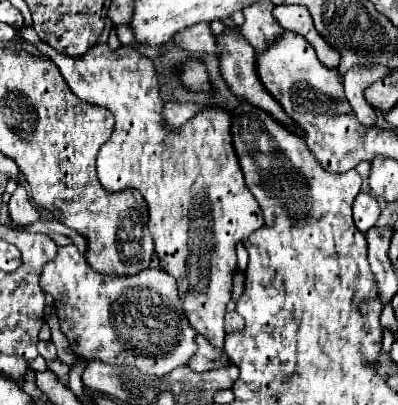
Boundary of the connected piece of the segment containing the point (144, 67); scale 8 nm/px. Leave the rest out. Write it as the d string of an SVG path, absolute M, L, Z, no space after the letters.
M20 27L16 29L18 35L32 43L40 53L50 57L68 87L72 89L74 95L78 95L82 101L96 103L112 111L116 125L112 131L112 137L102 145L98 153L98 179L108 191L120 191L126 187L138 189L146 203L148 203L148 229L154 237L154 251L156 257L162 265L164 271L172 273L174 279L178 281L178 291L180 299L184 303L184 313L190 321L190 325L208 337L208 341L216 347L224 343L224 313L226 305L230 301L230 289L232 289L232 275L238 269L236 267L236 243L242 237L248 237L252 231L256 231L262 225L262 211L248 191L244 183L244 175L232 145L232 111L226 107L214 103L216 91L208 79L208 69L206 63L200 59L188 57L180 69L180 85L196 95L202 93L206 99L200 99L200 111L182 125L180 131L168 131L164 117L162 117L162 107L164 99L160 97L160 83L158 83L158 73L154 63L140 55L136 49L128 45L120 45L118 49L110 49L108 43L96 43L86 55L80 59L68 59L56 51L52 51L44 41L36 37L36 31L32 27Z

